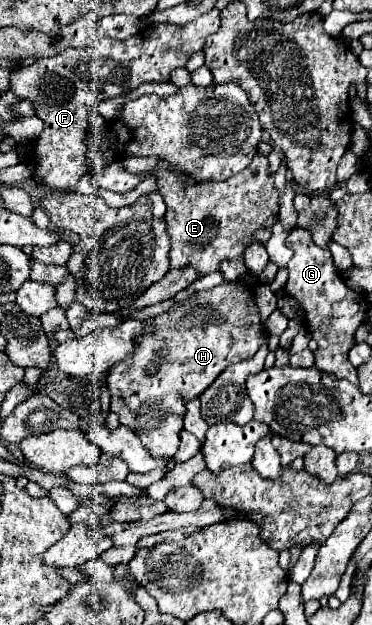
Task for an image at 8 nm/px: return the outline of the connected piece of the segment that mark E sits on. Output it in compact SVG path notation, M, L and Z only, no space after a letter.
M256 153L252 163L246 169L242 169L240 173L236 173L236 175L224 179L224 181L196 181L196 179L190 179L184 173L180 173L180 169L176 169L168 159L160 157L158 165L150 173L130 173L116 161L112 167L108 167L102 173L94 175L94 183L98 187L114 191L114 193L128 193L140 181L144 181L148 175L154 175L158 191L160 191L160 195L164 197L164 203L166 203L164 219L168 223L168 233L170 233L170 239L172 239L170 265L174 269L192 267L196 273L200 273L200 277L204 277L212 271L218 271L224 261L240 259L248 245L252 245L256 241L266 245L268 239L272 237L272 227L278 219L278 195L280 193L274 187L274 177L272 177L272 171L270 171L270 163L262 153Z

